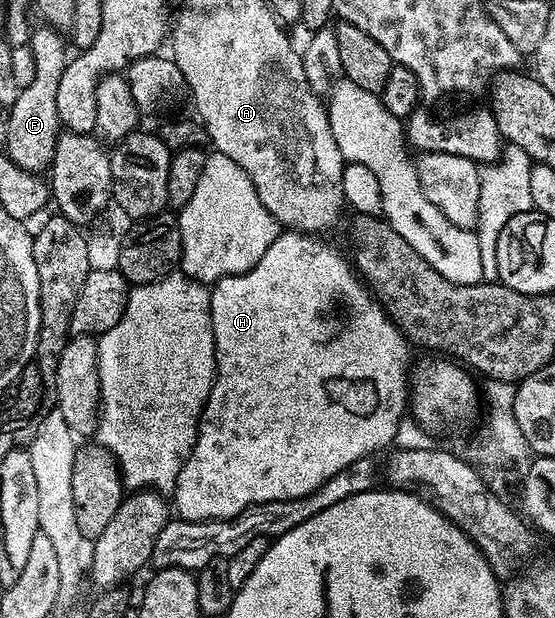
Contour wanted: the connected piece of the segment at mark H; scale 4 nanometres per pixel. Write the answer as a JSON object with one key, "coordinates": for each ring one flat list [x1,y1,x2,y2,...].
{"coordinates":[[294,230,280,231,278,238,269,246,269,250,262,255,261,260,257,262,247,273,239,273,236,276,227,276,220,278,211,288,211,317,213,318,213,338,215,339,215,384,211,387,211,393,207,399,207,405,203,407,203,417,199,419,199,433,195,439,195,445,191,448,189,458,181,466,181,474,177,474,177,482,175,483,175,491,173,493,173,508,177,511,178,519,189,520,192,522,202,522,204,520,232,520,237,514,241,514,245,509,264,504,265,502,281,502,282,500,292,500,293,498,301,498,313,494,313,490,320,488,325,482,329,482,329,478,333,478,333,474,337,474,341,470,345,470,353,462,357,462,366,456,374,457,375,452,379,452,382,448,390,449,391,443,395,440,395,435,399,432,399,423,403,420,403,411,406,413,409,408,409,373,412,371,411,364,412,345,409,343,403,332,395,325,394,320,387,313,387,309,372,293,369,291,368,285,357,275,356,269,352,267,347,260,334,248,331,244,326,244,323,238,315,234,304,234]]}

